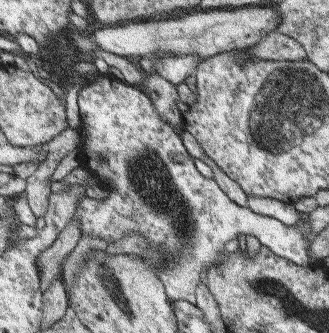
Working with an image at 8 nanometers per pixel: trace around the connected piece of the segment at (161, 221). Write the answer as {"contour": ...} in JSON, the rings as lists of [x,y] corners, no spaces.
{"contour":[[[98,73],[97,76],[94,77],[94,81],[92,83],[83,86],[83,88],[81,88],[78,92],[78,106],[81,123],[88,131],[86,134],[87,139],[85,140],[85,149],[89,155],[90,163],[87,167],[91,169],[91,173],[95,176],[103,176],[104,178],[107,177],[107,175],[111,175],[111,177],[113,177],[113,181],[115,181],[115,185],[117,185],[119,189],[125,189],[125,191],[127,191],[127,193],[125,193],[125,197],[131,197],[131,199],[133,199],[133,211],[135,211],[135,215],[133,215],[133,211],[129,211],[129,209],[117,209],[117,207],[113,207],[113,205],[123,205],[123,203],[113,203],[111,195],[109,195],[109,197],[105,200],[83,196],[80,201],[80,206],[78,207],[78,212],[76,213],[76,217],[81,220],[81,223],[83,223],[83,232],[84,234],[87,234],[87,236],[107,240],[110,243],[113,243],[116,240],[123,240],[123,238],[125,238],[127,234],[131,234],[131,232],[139,232],[143,234],[145,238],[148,238],[155,248],[163,250],[163,254],[165,254],[165,265],[163,265],[163,267],[156,267],[156,269],[158,269],[157,272],[160,275],[161,280],[165,283],[165,292],[171,304],[175,304],[177,301],[185,301],[191,304],[196,303],[197,284],[203,283],[204,279],[201,279],[201,277],[205,277],[203,272],[205,273],[209,270],[209,268],[213,268],[213,266],[219,266],[219,264],[221,264],[221,258],[223,258],[223,255],[227,254],[225,251],[225,244],[237,239],[239,235],[251,235],[257,238],[257,240],[259,240],[261,244],[267,247],[272,253],[275,253],[278,257],[283,257],[284,259],[291,261],[293,264],[297,264],[299,266],[310,265],[307,249],[305,249],[307,246],[310,246],[310,243],[307,243],[307,236],[309,236],[309,232],[311,232],[311,225],[309,225],[307,214],[301,212],[301,221],[297,222],[295,227],[287,227],[287,225],[283,225],[281,221],[278,221],[273,217],[259,215],[249,207],[238,206],[237,203],[233,202],[224,192],[221,191],[221,188],[219,188],[219,185],[215,181],[205,179],[205,177],[203,177],[203,175],[195,169],[195,165],[193,165],[194,158],[189,157],[187,149],[185,149],[185,147],[183,147],[183,143],[181,143],[181,137],[175,133],[175,129],[173,129],[173,127],[169,127],[169,125],[165,123],[164,115],[157,109],[157,106],[154,104],[150,95],[141,87],[133,86],[127,81],[115,78],[115,76]]]}

